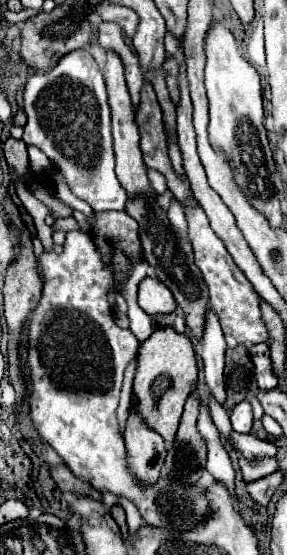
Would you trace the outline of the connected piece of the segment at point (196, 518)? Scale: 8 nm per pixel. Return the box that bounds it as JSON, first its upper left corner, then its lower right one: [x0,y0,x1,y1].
[28,232,208,530]

